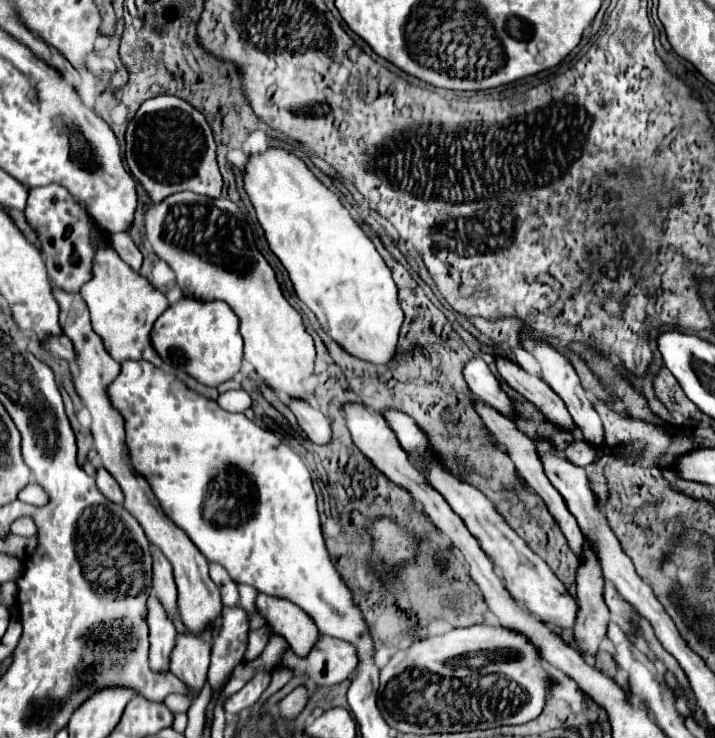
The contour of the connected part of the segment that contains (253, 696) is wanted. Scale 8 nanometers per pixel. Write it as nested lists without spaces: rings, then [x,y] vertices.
[[[261,673],[261,675],[255,675],[239,693],[231,695],[225,703],[225,713],[227,717],[233,717],[237,713],[241,713],[243,709],[249,709],[259,697],[261,693],[269,687],[269,681],[271,681],[271,675],[269,673]]]

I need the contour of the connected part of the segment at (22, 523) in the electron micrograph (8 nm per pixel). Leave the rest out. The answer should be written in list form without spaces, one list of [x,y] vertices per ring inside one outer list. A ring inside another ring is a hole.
[[[21,517],[11,525],[11,533],[21,535],[21,537],[33,537],[37,533],[37,529],[29,517]]]

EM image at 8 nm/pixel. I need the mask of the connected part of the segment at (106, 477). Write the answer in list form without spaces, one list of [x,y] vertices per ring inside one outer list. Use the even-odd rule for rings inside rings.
[[[99,467],[95,473],[95,481],[99,491],[113,503],[123,503],[123,491],[119,487],[119,483],[111,477],[111,473],[105,467]]]

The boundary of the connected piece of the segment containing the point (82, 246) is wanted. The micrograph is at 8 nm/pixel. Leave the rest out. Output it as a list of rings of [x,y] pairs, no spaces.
[[[57,183],[29,189],[27,207],[23,213],[31,229],[37,233],[41,251],[45,253],[51,283],[65,293],[79,293],[81,287],[93,277],[93,259],[97,255],[99,243],[111,243],[111,237],[101,229],[99,235],[93,237],[93,221],[89,213],[81,205],[77,205],[73,195],[65,187]]]

